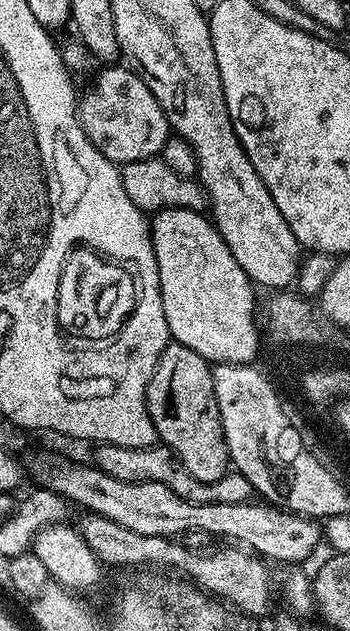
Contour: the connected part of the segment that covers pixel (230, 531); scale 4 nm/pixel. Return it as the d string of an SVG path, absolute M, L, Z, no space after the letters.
M33 455L27 463L29 469L38 479L43 482L44 490L54 491L61 495L74 508L85 507L86 512L94 515L102 515L111 521L116 521L118 525L132 529L134 533L143 533L143 537L163 537L171 539L174 537L188 536L191 531L202 531L207 533L217 541L232 541L250 552L256 553L266 561L278 559L281 563L293 563L289 565L301 565L304 559L309 559L313 555L313 550L323 543L323 527L318 520L307 515L294 515L288 509L282 509L277 505L270 505L265 501L250 501L247 503L193 503L190 499L179 497L167 489L167 485L156 483L155 481L119 481L107 473L103 473L96 465L88 467L85 463L67 463L65 461L57 463L53 459L48 459L43 455L40 458Z

